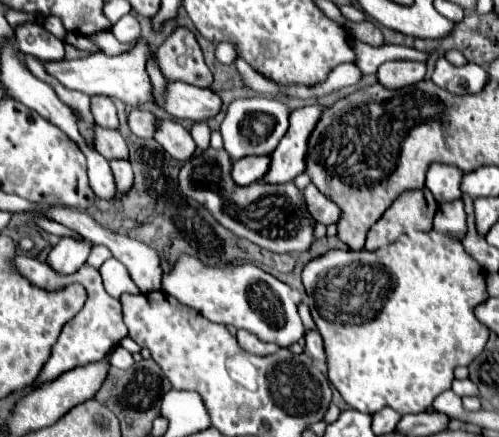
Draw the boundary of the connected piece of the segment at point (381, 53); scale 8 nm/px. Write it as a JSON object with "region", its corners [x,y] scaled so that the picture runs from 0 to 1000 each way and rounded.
{"region":[[[703,92],[703,105],[711,110],[711,146],[727,169],[752,169],[756,156],[776,137],[856,137],[860,124],[852,114],[832,114],[816,105],[788,105],[768,101],[760,110],[747,110],[739,101],[727,101],[719,92]]]}

